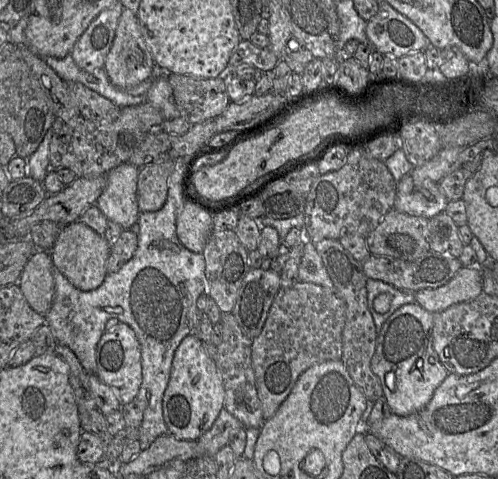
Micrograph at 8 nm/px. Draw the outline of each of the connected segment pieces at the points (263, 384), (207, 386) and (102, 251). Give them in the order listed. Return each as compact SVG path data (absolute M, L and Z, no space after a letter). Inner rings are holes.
M299 281L289 288L280 288L262 331L251 346L256 388L265 421L276 413L306 369L342 358L345 320L345 302L328 288Z
M193 333L182 339L172 362L171 377L163 396L163 417L168 432L180 440L197 440L208 431L224 407L225 389L215 361Z
M80 221L61 226L56 241L49 252L54 266L81 291L97 289L108 274L106 265L111 255L110 244L104 236Z

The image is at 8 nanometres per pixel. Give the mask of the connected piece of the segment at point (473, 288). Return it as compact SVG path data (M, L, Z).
M461 267L444 285L421 289L414 293L415 301L430 313L475 299L482 292L481 268Z

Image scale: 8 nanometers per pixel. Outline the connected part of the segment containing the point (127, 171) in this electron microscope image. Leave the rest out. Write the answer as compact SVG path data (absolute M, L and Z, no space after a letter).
M123 163L106 175L106 186L95 205L108 221L129 229L137 223L140 209L137 198L139 168Z

